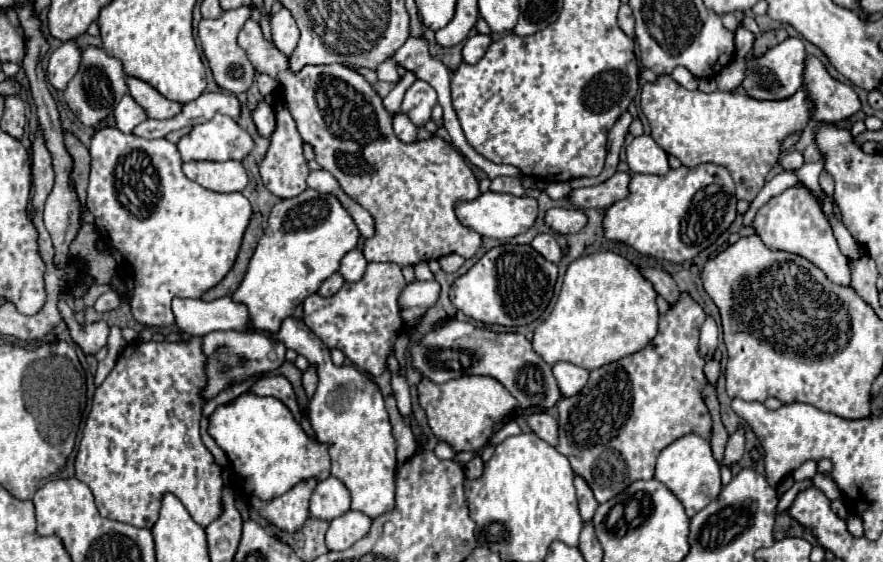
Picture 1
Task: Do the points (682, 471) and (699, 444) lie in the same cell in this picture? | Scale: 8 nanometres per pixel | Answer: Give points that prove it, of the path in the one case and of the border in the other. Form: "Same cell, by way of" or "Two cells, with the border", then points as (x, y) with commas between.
Same cell, by way of (689, 461)

